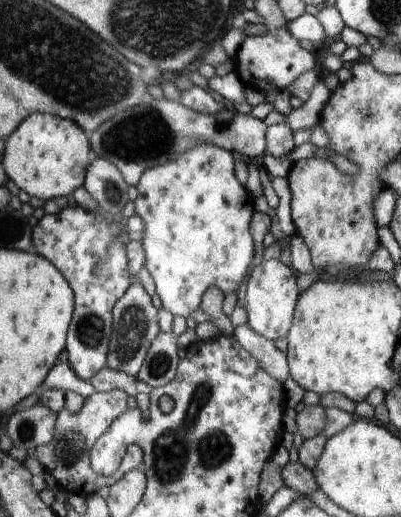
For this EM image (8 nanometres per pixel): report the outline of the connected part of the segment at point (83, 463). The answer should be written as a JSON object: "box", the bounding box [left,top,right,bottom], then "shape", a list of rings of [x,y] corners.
{"box":[33,391,143,498],"shape":[[[94,391],[84,399],[84,404],[78,412],[66,408],[57,412],[54,436],[45,445],[37,446],[33,456],[42,464],[45,471],[56,478],[60,489],[86,498],[90,494],[96,494],[104,486],[112,486],[127,472],[142,469],[143,452],[138,445],[128,445],[124,456],[111,475],[100,476],[91,467],[89,454],[92,446],[110,428],[115,418],[127,411],[126,404],[128,404],[128,395],[124,391]]]}

